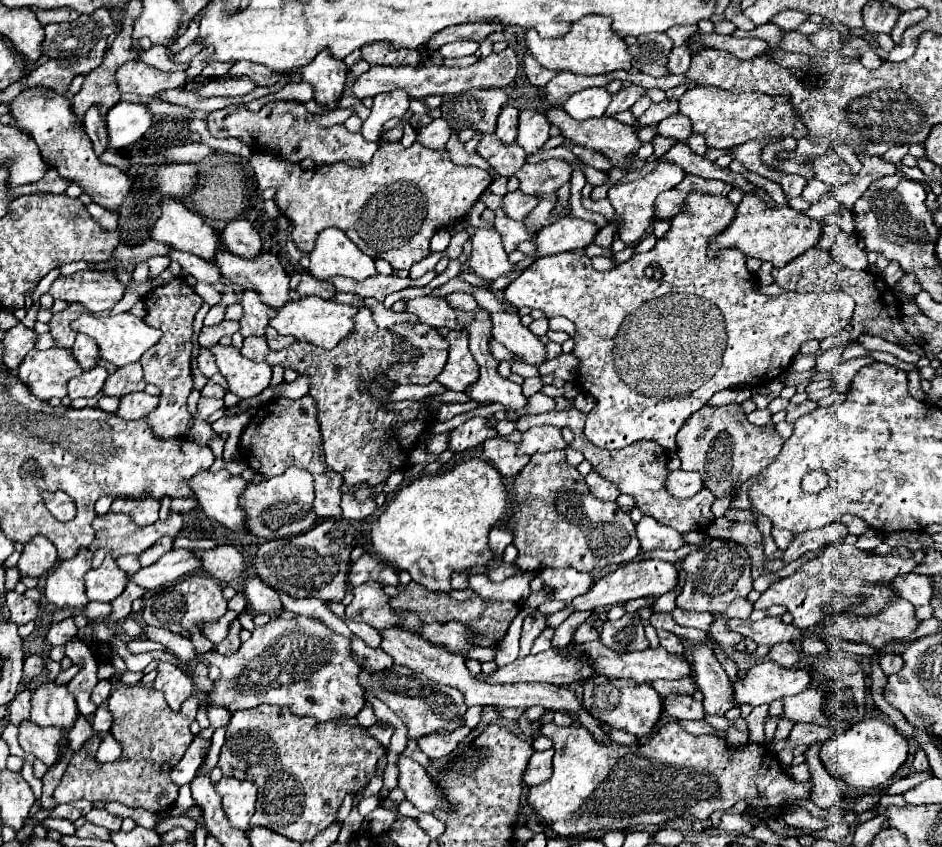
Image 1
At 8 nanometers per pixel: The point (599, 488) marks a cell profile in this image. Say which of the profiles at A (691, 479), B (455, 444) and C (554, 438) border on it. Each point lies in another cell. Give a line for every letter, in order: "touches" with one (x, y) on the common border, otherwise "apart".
A: apart
B: apart
C: apart

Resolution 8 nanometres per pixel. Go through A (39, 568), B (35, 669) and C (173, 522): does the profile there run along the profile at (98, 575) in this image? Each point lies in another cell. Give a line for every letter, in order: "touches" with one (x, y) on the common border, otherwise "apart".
A: apart
B: apart
C: touches (103, 559)

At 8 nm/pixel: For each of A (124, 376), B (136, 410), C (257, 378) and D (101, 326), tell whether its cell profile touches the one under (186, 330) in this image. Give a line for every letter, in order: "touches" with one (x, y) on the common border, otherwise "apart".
A: touches (142, 371)
B: touches (153, 409)
C: apart
D: touches (156, 342)

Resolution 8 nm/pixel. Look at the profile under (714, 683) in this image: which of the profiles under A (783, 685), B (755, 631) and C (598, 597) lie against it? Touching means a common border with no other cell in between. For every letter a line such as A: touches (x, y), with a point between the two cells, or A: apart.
A: touches (733, 694)
B: apart
C: apart

